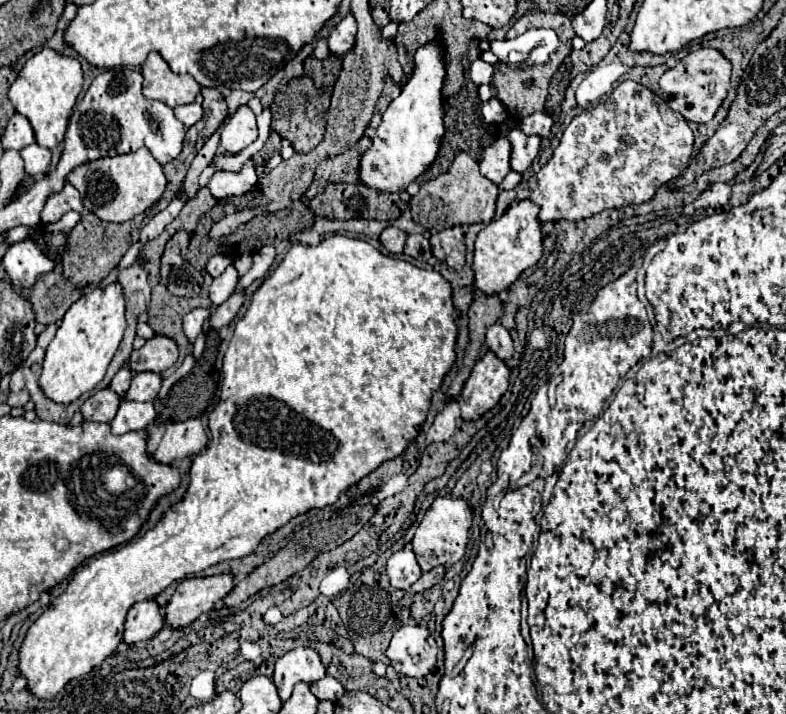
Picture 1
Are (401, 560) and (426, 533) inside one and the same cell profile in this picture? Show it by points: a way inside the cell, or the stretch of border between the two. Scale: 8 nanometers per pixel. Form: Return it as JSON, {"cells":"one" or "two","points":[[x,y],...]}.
{"cells":"two","points":[[410,545],[411,548],[414,550],[414,553],[416,554],[416,559],[418,560],[418,563],[420,564],[420,567],[422,568],[423,572]]}

